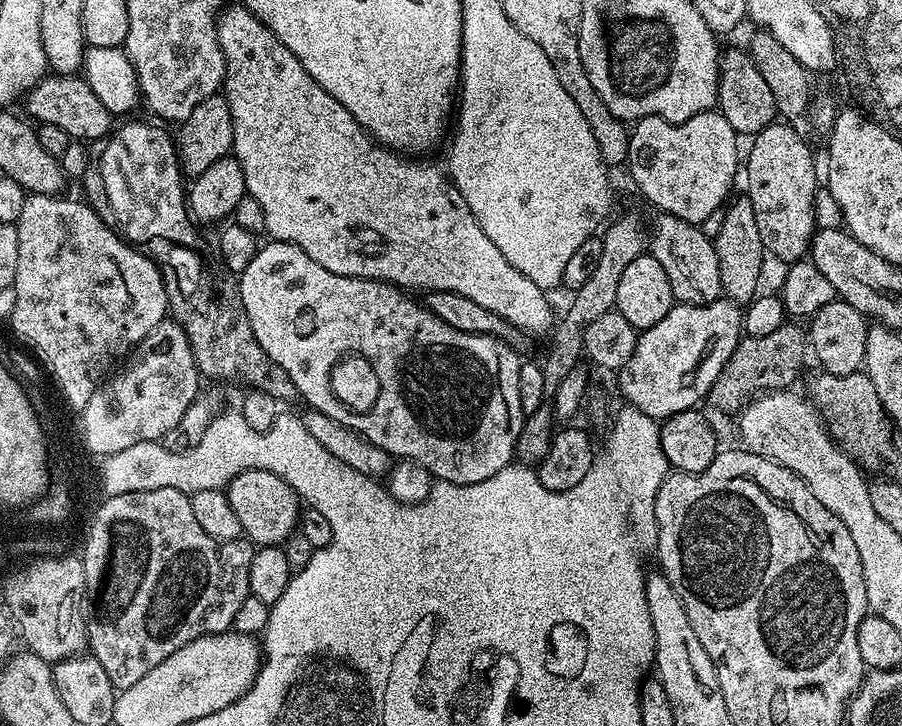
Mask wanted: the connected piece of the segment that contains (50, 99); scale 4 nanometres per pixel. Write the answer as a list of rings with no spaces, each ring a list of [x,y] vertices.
[[[48,74],[26,93],[27,100],[29,112],[27,115],[33,121],[58,126],[60,129],[66,130],[66,134],[73,141],[89,142],[88,140],[100,139],[103,141],[113,131],[112,112],[106,110],[106,106],[102,106],[98,94],[94,94],[94,90],[90,90],[83,75]]]

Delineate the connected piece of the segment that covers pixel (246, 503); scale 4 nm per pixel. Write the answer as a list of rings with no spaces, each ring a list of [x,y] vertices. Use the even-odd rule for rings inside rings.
[[[257,468],[246,470],[228,483],[226,491],[230,506],[234,506],[234,514],[238,514],[238,522],[244,527],[244,536],[253,545],[280,546],[297,531],[302,508],[295,490],[278,478],[278,474]]]

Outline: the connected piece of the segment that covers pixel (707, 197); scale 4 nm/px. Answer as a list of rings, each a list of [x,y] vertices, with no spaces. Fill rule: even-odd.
[[[718,110],[699,112],[682,124],[671,125],[667,130],[661,134],[656,148],[660,152],[665,150],[668,159],[654,163],[629,163],[627,168],[637,190],[654,207],[661,208],[661,213],[700,226],[704,219],[729,199],[728,191],[736,176],[738,133]]]

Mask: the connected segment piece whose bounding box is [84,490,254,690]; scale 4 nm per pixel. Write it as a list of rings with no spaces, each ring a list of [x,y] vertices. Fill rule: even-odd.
[[[182,490],[175,492],[164,492],[164,508],[162,519],[156,523],[156,527],[160,528],[159,532],[153,532],[147,544],[142,541],[142,537],[135,532],[119,532],[117,541],[111,551],[102,554],[96,558],[96,561],[90,565],[84,566],[86,574],[86,586],[88,587],[87,595],[96,603],[96,616],[89,615],[87,617],[87,647],[90,649],[91,655],[98,658],[98,662],[102,662],[102,670],[106,670],[106,674],[110,678],[113,688],[117,690],[126,689],[140,678],[143,678],[154,669],[164,659],[169,658],[182,646],[187,643],[194,642],[206,635],[214,635],[220,632],[227,632],[232,628],[234,622],[234,614],[238,614],[242,602],[246,602],[246,598],[250,595],[248,587],[250,586],[250,562],[254,551],[253,545],[247,539],[218,541],[210,538],[210,534],[206,534],[206,530],[202,530],[202,526],[198,526],[198,518],[194,516],[192,509],[192,501],[189,493]]]

